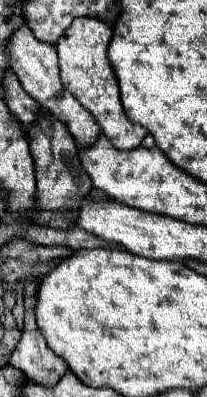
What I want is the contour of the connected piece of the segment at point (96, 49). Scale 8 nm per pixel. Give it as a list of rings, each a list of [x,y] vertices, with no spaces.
[[[89,17],[75,19],[73,25],[61,35],[61,39],[57,43],[61,81],[63,81],[65,89],[69,93],[73,93],[75,99],[95,117],[95,121],[99,123],[105,137],[117,149],[135,149],[141,145],[143,137],[147,135],[147,129],[131,123],[121,107],[117,77],[107,59],[107,45],[111,41],[111,35],[113,35],[111,25],[107,25],[99,19],[89,19]]]

